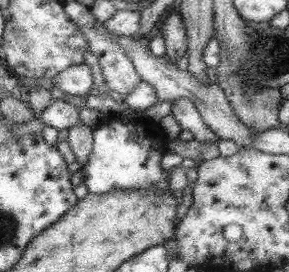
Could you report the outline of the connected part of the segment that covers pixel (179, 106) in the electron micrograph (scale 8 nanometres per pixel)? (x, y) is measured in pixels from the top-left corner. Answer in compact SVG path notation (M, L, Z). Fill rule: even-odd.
M190 98L173 100L170 114L175 117L181 129L192 132L195 140L203 144L218 144L220 141L215 131L202 118L202 113L198 111L196 103Z

